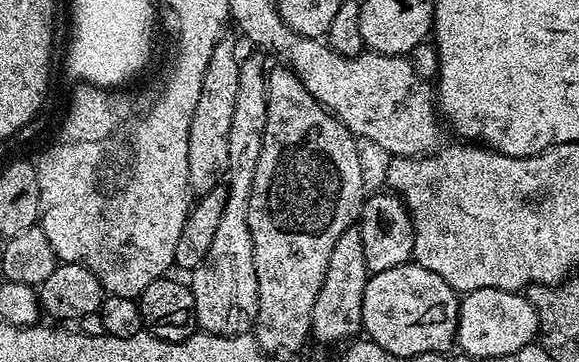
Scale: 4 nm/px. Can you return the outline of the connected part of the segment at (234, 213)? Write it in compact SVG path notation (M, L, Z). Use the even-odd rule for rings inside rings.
M259 54L246 58L240 64L238 73L238 98L234 100L234 117L230 121L230 157L226 172L226 209L222 213L222 222L214 232L214 245L210 253L191 272L190 286L194 293L196 326L209 335L243 335L253 330L258 313L258 277L254 265L254 245L250 237L248 224L248 206L254 185L254 173L258 170L258 157L262 157L262 137L266 129L266 109L268 108L268 77L266 66Z

